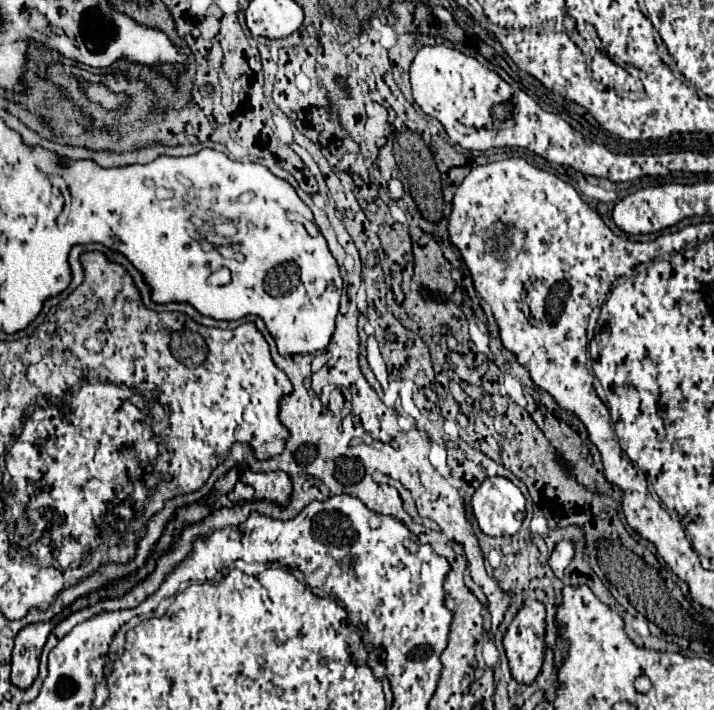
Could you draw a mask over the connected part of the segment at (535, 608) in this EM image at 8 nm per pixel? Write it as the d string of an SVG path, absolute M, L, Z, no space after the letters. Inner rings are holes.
M529 600L503 638L511 674L521 684L531 684L543 666L545 654L545 606Z

